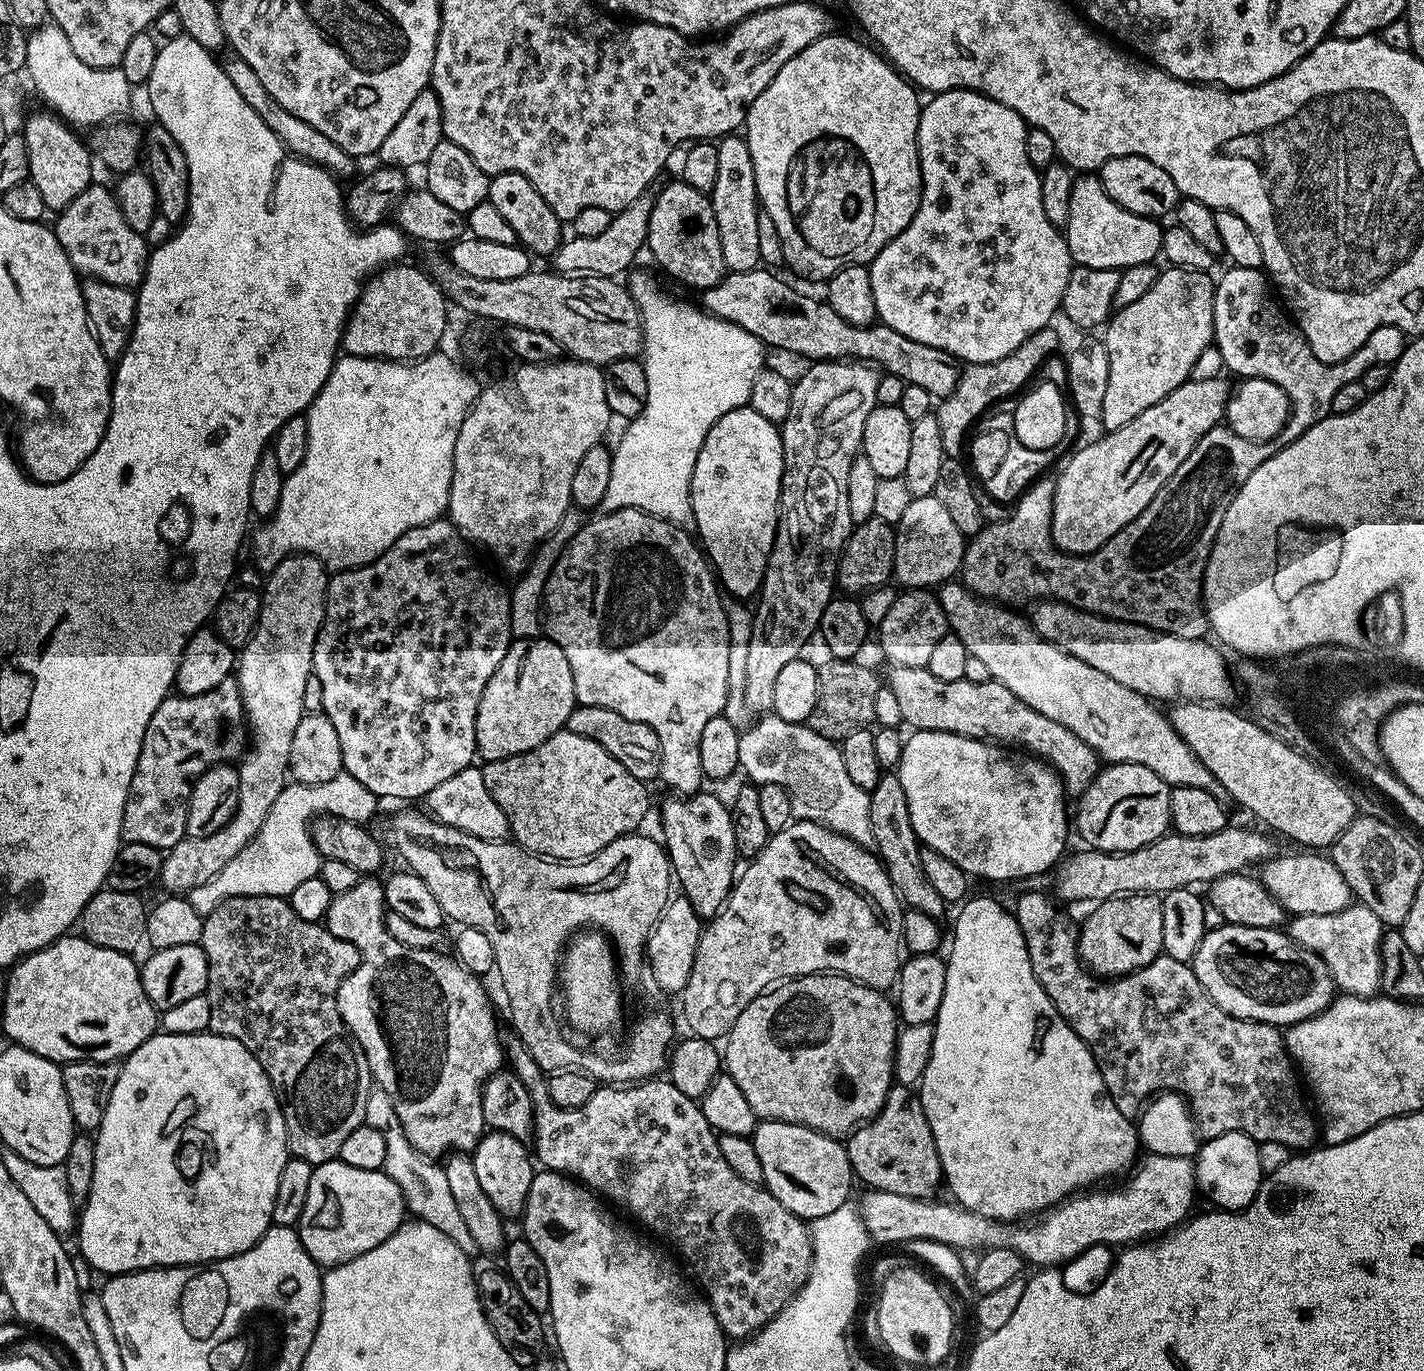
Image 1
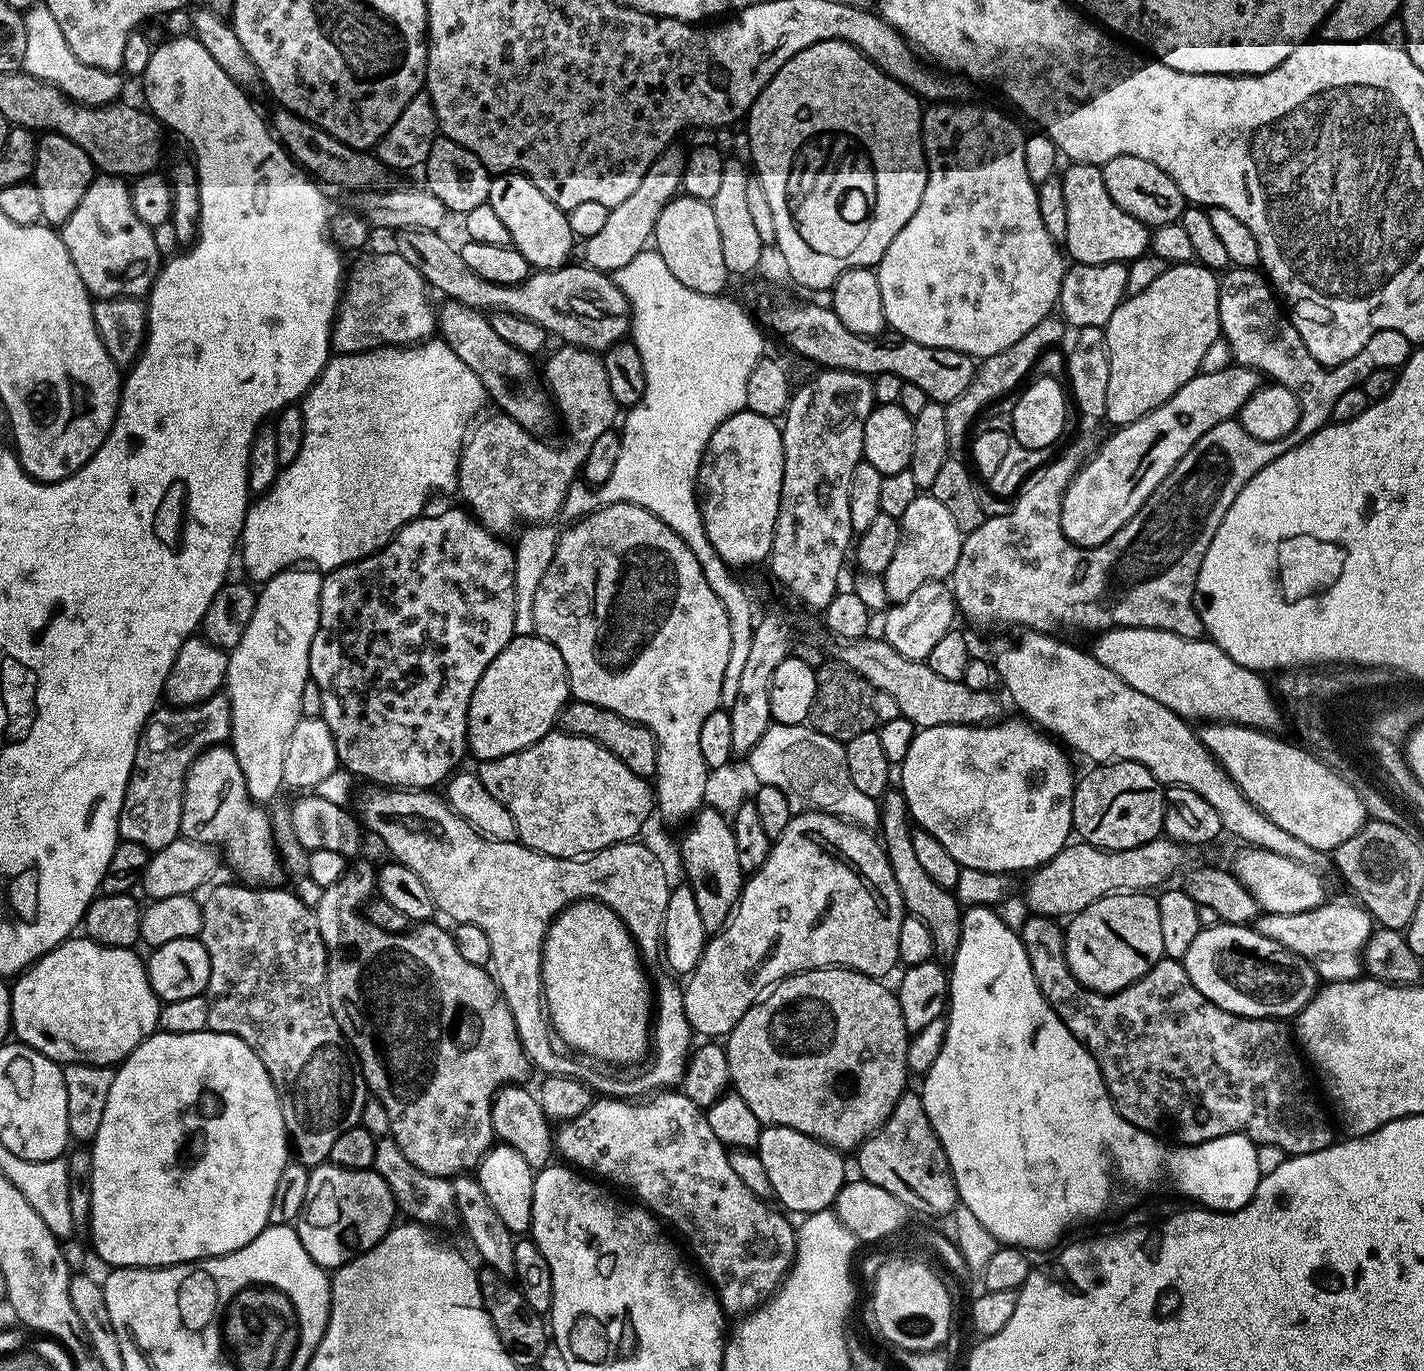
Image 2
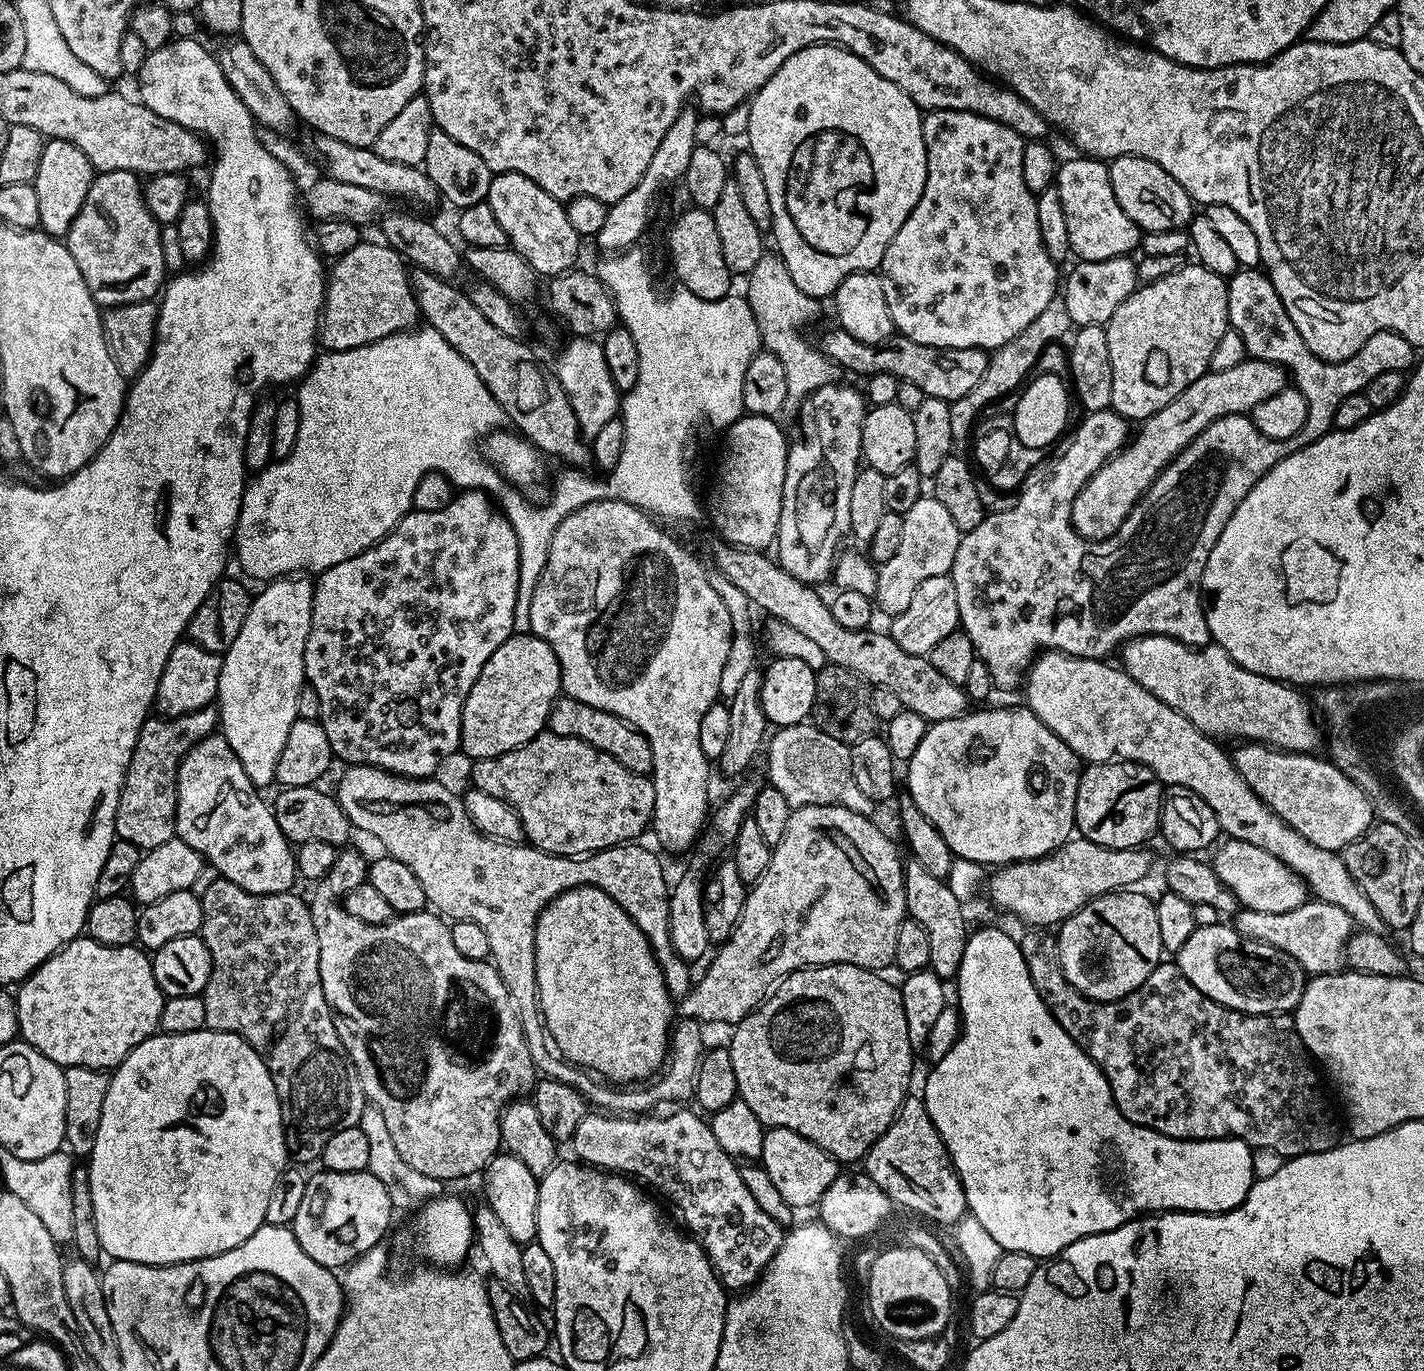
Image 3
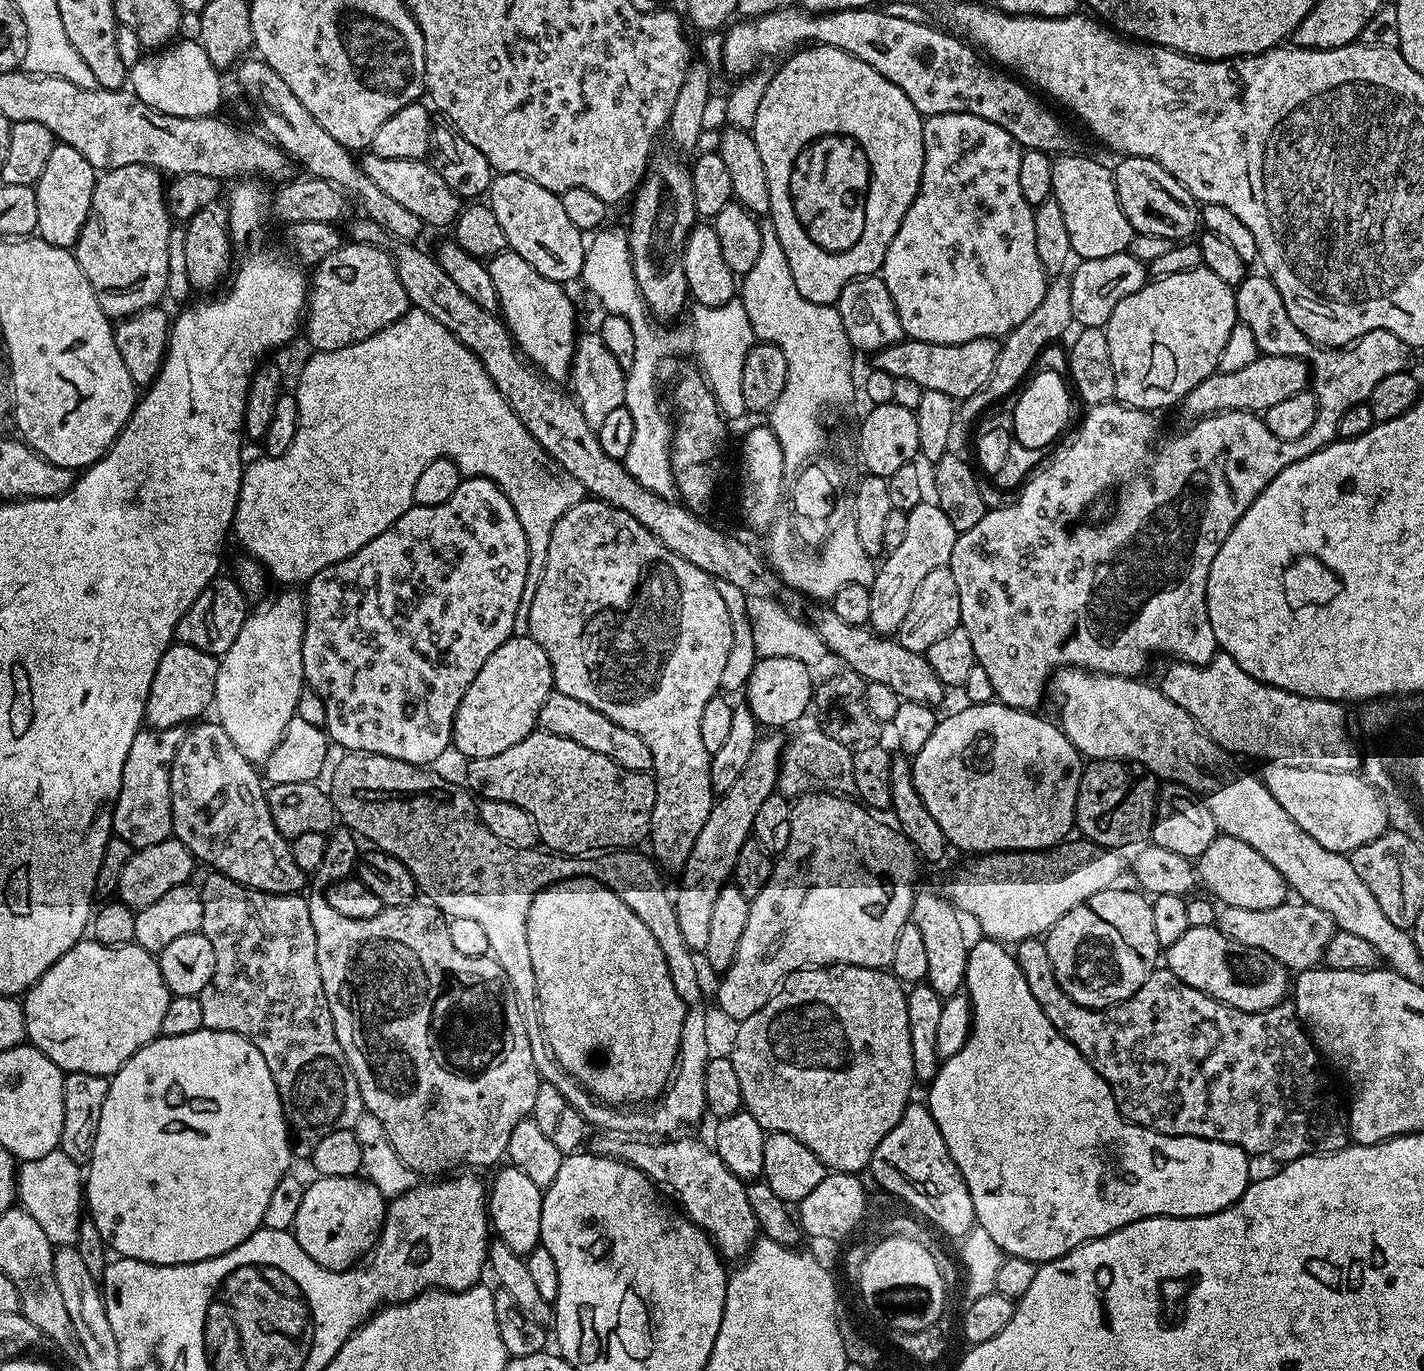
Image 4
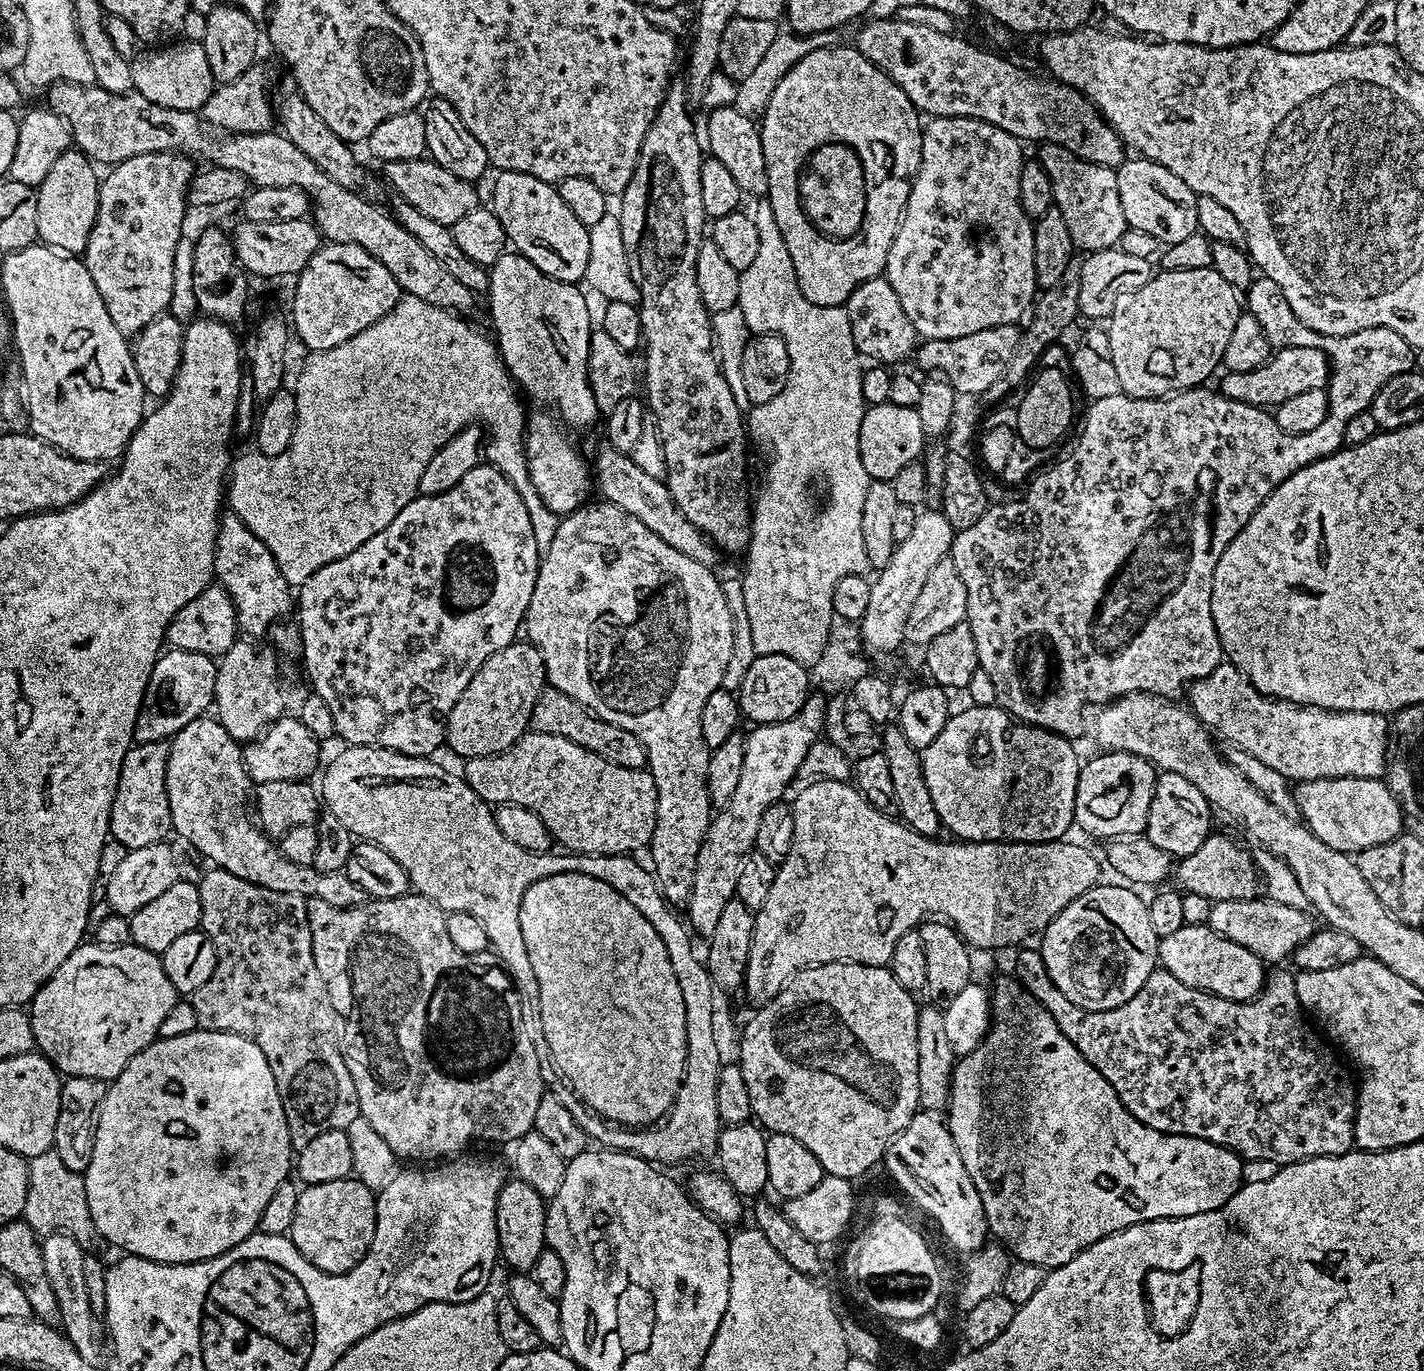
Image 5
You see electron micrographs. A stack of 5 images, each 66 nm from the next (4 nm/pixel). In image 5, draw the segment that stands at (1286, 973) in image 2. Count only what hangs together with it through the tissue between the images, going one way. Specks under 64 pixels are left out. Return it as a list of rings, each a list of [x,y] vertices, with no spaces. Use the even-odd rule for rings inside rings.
[[[1185,924],[1182,930],[1160,937],[1158,964],[1163,971],[1174,974],[1178,982],[1227,1000],[1253,1000],[1266,979],[1264,961],[1250,954],[1246,946],[1238,946],[1238,942],[1222,938],[1222,934],[1214,934],[1207,924]]]

